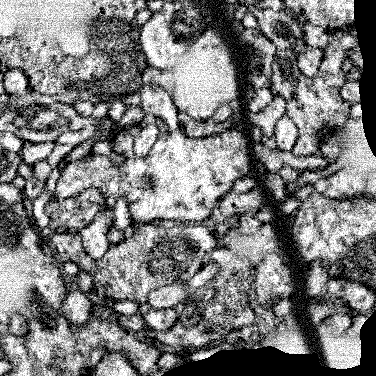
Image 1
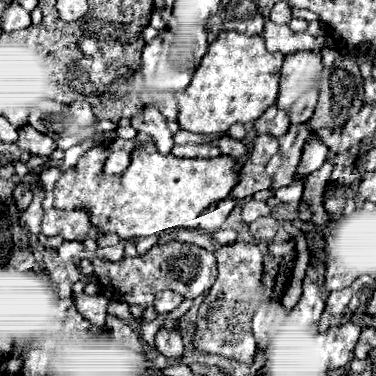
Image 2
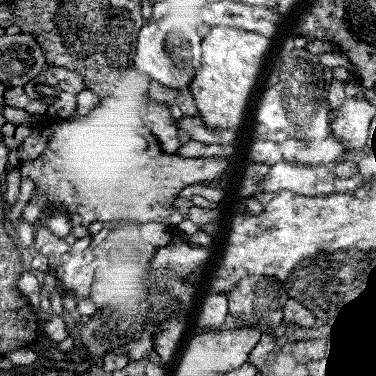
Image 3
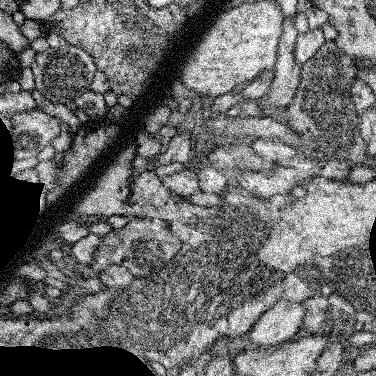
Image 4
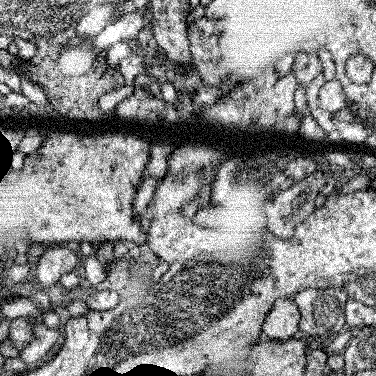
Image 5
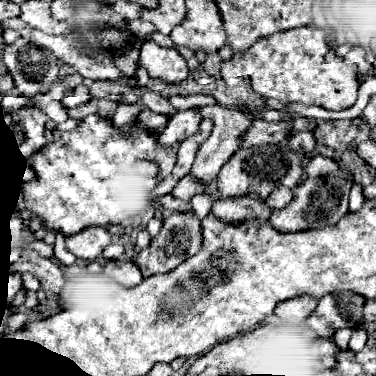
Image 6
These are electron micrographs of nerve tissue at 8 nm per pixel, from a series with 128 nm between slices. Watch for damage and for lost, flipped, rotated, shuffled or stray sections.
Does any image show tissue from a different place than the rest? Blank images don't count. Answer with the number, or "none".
none

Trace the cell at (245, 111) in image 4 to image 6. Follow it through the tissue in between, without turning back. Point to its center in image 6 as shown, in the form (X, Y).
(304, 142)

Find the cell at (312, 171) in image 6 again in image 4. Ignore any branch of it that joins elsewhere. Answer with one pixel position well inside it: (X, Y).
(275, 151)

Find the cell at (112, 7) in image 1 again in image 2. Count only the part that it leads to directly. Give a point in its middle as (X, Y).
(116, 16)

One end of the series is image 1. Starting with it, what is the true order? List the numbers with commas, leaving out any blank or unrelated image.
1, 2, 3, 4, 5, 6

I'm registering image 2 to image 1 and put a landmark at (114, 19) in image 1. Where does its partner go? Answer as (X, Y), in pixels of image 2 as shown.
(121, 28)

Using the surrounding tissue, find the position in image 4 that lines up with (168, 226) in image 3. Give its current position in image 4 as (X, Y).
(158, 199)

